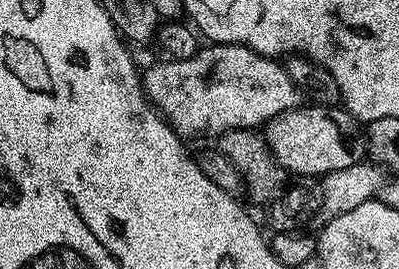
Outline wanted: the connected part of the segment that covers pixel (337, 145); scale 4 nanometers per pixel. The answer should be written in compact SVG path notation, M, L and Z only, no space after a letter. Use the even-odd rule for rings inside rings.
M311 104L290 108L267 121L265 139L279 165L295 178L322 178L333 170L345 170L345 166L358 164L367 156L364 129L342 106Z

